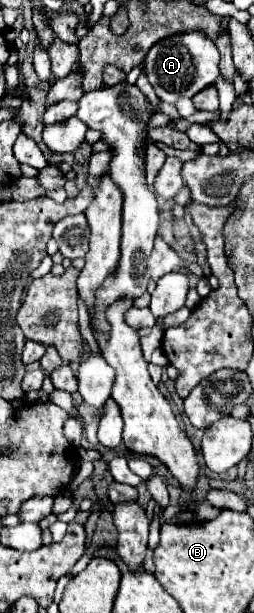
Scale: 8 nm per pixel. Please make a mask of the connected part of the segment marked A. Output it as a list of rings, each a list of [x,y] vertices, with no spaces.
[[[194,31],[194,33],[174,35],[174,37],[158,41],[148,51],[144,65],[146,65],[146,77],[148,77],[150,85],[154,87],[156,95],[162,101],[174,103],[180,97],[194,97],[202,89],[212,85],[220,75],[218,61],[220,61],[220,53],[218,53],[216,45],[212,43],[212,39],[208,39],[200,31]]]

